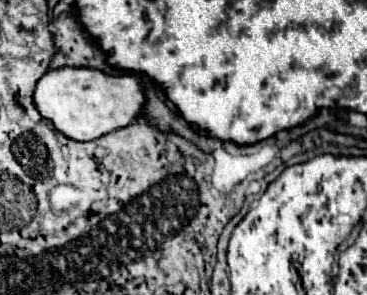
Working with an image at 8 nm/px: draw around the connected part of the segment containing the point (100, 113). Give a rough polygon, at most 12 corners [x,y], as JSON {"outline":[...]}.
{"outline":[[60,67],[32,101],[68,139],[92,141],[140,117],[134,75]]}

